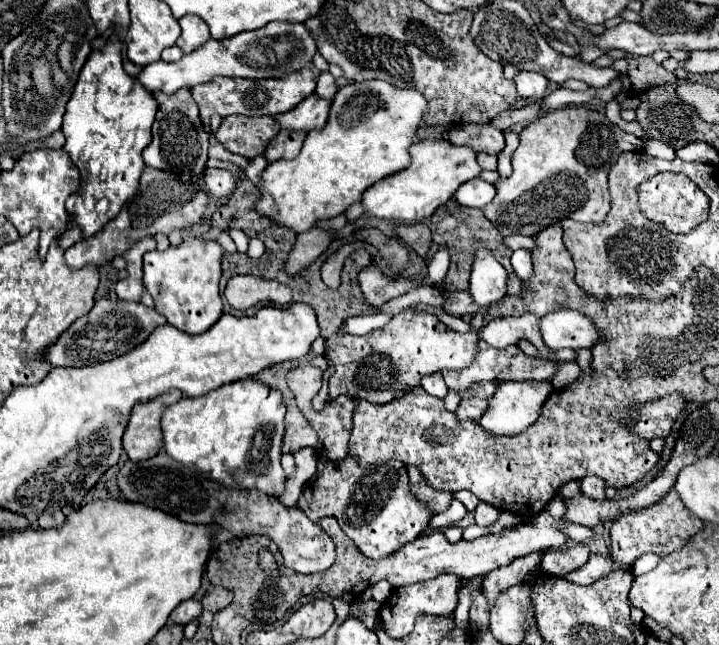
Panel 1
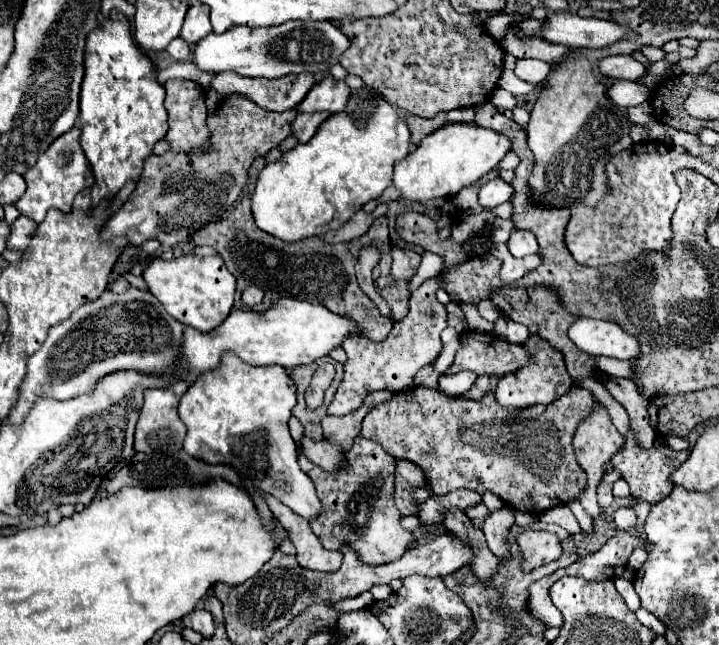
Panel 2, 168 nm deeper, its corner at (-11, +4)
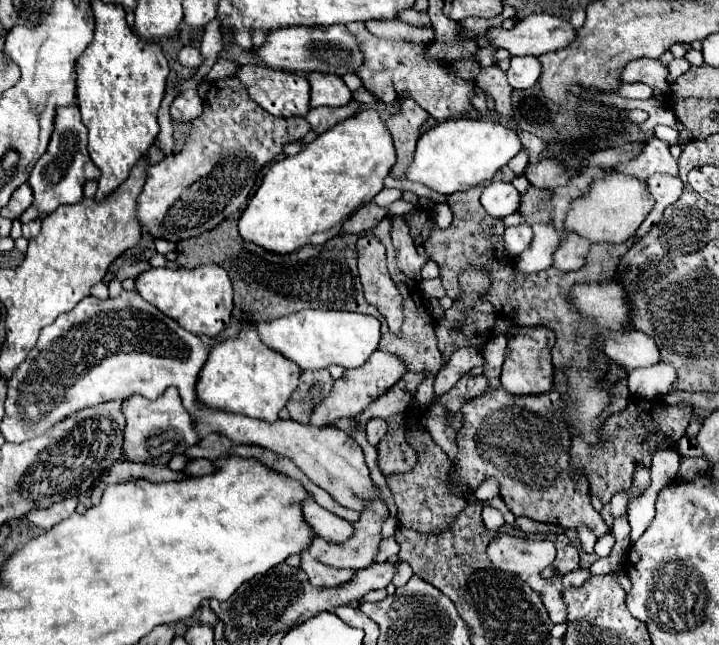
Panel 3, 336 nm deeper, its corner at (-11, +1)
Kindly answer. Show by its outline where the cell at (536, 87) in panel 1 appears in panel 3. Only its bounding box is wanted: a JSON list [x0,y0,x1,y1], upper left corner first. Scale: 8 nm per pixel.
[506,55,542,89]

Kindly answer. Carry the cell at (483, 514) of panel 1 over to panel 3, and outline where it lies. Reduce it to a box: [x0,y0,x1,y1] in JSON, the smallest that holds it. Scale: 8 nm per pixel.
[476,477,498,501]

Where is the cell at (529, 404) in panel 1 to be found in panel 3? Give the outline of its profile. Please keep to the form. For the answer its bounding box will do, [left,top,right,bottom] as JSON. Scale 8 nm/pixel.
[502,325,556,395]

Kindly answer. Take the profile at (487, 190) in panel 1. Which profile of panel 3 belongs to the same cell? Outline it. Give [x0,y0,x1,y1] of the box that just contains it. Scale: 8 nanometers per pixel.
[480,183,522,217]

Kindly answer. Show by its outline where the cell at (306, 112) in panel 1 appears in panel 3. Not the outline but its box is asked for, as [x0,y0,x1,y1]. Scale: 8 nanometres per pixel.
[308,71,352,107]

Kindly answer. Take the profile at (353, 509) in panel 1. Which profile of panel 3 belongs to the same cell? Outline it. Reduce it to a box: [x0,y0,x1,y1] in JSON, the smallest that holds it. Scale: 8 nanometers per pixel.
[308,501,386,569]

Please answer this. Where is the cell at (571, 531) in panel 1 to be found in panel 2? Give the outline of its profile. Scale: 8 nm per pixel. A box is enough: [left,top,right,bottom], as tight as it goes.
[540,506,582,536]

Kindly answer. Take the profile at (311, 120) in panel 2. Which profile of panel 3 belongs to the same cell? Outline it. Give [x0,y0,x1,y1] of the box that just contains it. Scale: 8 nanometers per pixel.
[306,99,360,135]

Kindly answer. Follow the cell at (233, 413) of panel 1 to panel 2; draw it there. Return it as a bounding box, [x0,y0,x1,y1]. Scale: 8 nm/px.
[178,354,320,520]

